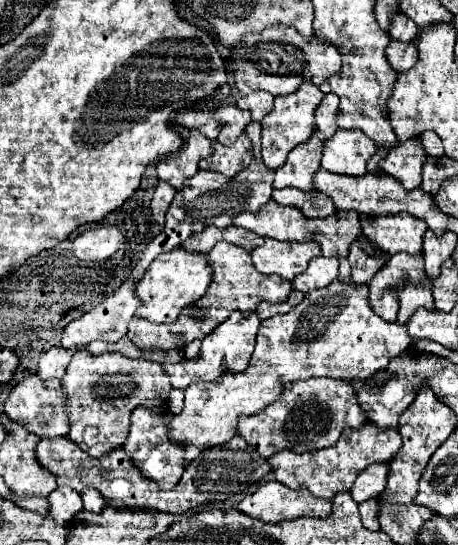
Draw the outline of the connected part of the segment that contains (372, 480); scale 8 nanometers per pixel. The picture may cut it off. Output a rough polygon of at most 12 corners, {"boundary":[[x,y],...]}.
{"boundary":[[388,463],[366,467],[350,489],[356,503],[378,497],[388,479]]}

